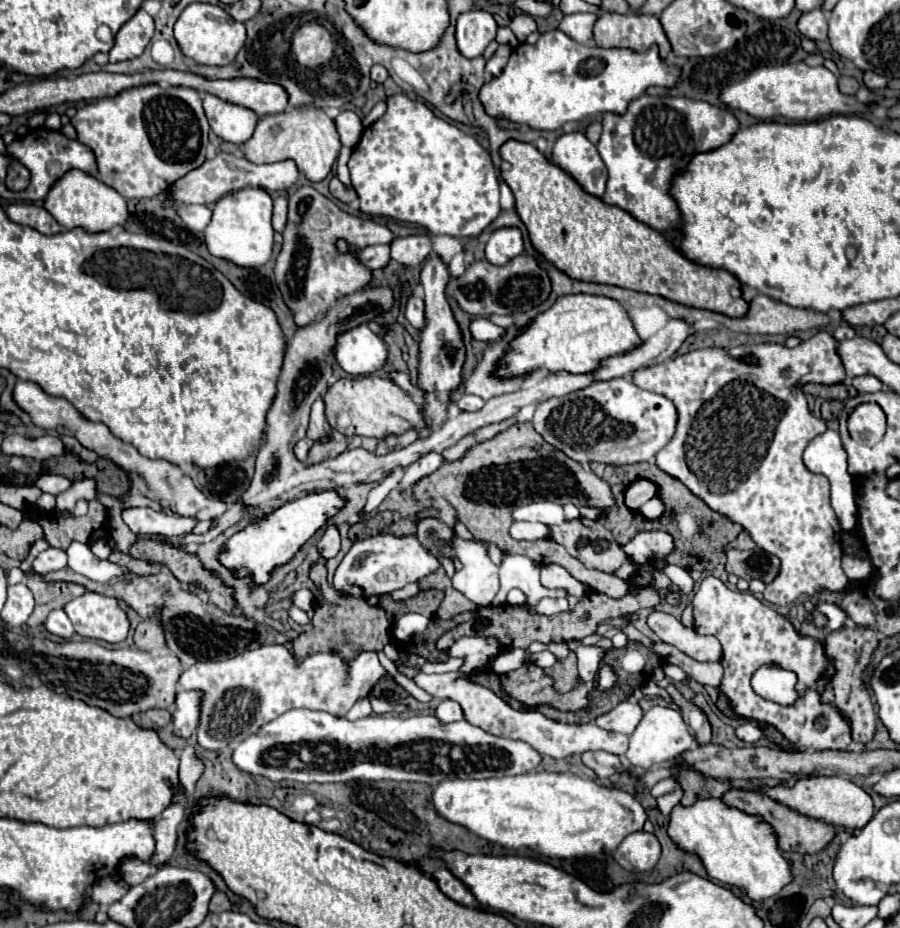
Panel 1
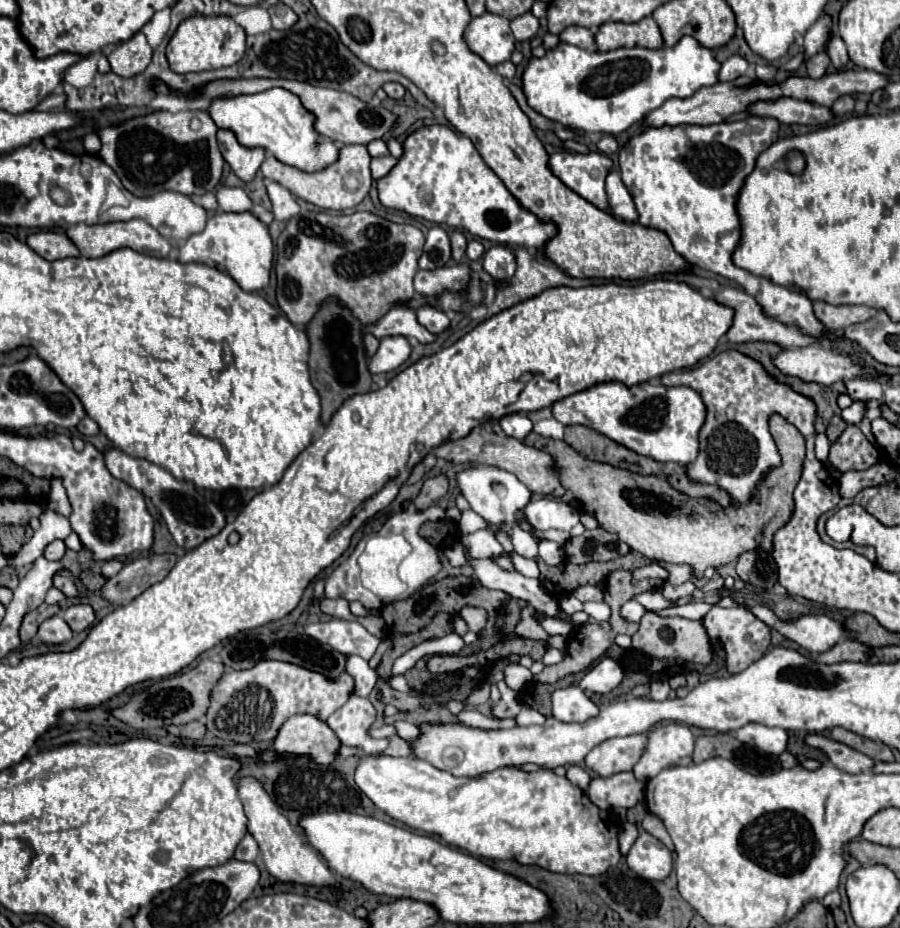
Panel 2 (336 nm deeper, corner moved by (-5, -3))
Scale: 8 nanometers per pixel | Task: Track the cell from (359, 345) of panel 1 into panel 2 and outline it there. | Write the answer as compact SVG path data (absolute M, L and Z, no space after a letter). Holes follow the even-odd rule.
M386 337L380 339L380 347L376 351L374 357L370 357L368 361L368 371L372 375L378 373L388 373L398 369L406 359L410 357L410 345L406 341L406 337Z

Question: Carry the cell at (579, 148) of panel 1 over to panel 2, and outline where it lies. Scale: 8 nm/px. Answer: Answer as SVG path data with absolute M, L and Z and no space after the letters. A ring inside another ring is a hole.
M610 169L608 177L606 177L606 195L608 195L610 211L616 219L622 219L622 221L636 221L638 219L634 201L630 197L628 189L624 187L618 169Z

